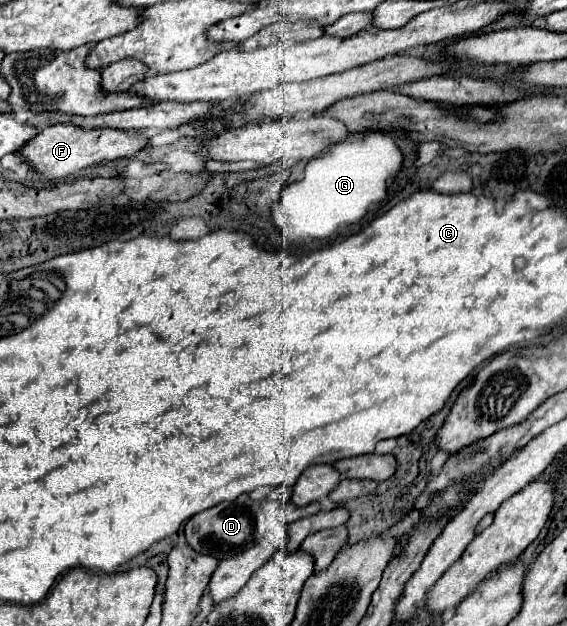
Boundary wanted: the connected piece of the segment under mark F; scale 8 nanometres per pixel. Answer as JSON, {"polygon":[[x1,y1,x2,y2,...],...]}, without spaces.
{"polygon":[[67,122,67,124,53,124,41,130,19,152,29,160,31,168,37,170,39,174,47,178,63,178,83,168,89,168,93,164,119,160,119,158,131,158,145,146,147,146,147,138,143,134,129,136,125,130,117,130,117,128,79,128]]}

